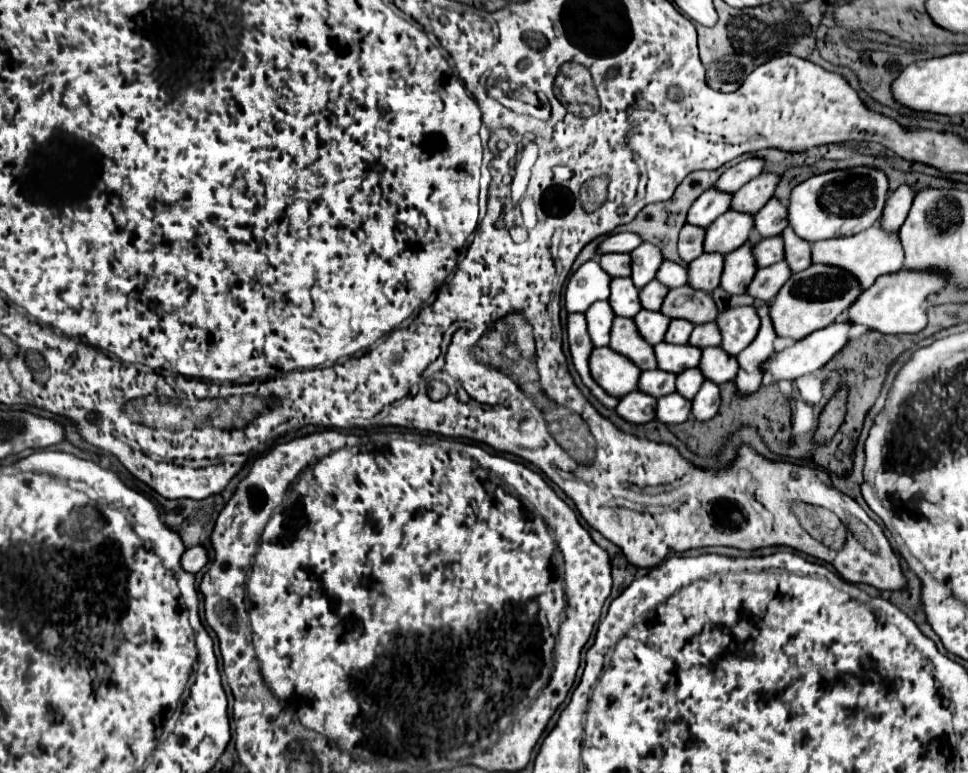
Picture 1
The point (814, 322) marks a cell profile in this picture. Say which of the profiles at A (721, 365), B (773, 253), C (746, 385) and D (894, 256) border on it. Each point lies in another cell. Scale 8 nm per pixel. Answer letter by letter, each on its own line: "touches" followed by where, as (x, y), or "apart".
A: apart
B: apart
C: touches (772, 320)
D: touches (842, 269)

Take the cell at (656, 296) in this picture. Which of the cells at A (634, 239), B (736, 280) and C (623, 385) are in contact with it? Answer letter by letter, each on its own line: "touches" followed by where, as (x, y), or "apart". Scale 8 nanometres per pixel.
A: apart
B: apart
C: apart

